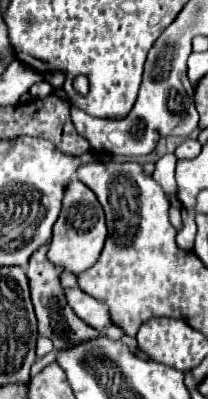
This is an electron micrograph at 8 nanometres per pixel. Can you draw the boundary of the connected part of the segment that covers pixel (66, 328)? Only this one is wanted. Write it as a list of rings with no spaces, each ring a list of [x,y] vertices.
[[[42,245],[42,249],[38,249],[34,253],[34,257],[30,257],[30,265],[28,265],[28,279],[30,279],[30,293],[32,293],[32,303],[36,309],[36,317],[38,317],[38,333],[52,339],[54,343],[54,351],[62,351],[62,349],[72,349],[74,345],[80,345],[84,341],[96,339],[102,333],[96,331],[94,327],[86,325],[82,319],[76,317],[76,313],[68,307],[62,285],[60,285],[60,267],[54,267],[48,259],[46,259],[46,247]]]

